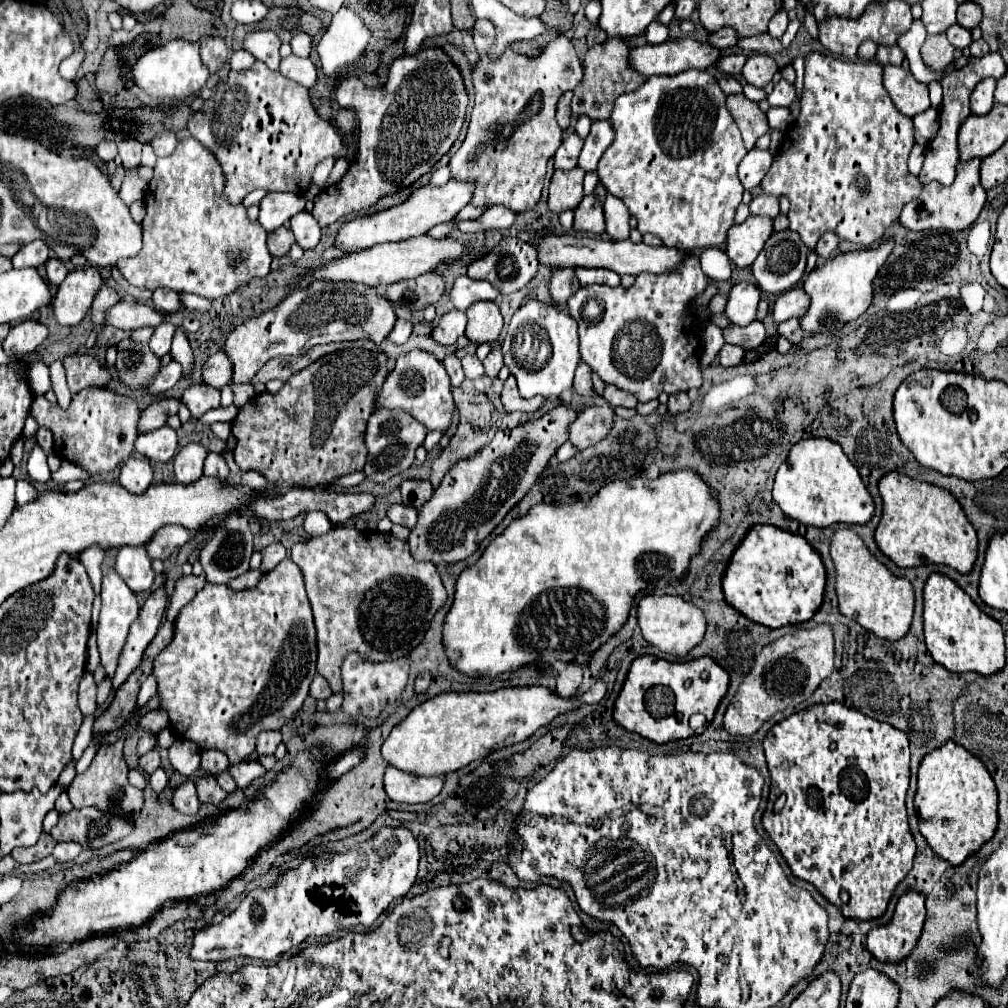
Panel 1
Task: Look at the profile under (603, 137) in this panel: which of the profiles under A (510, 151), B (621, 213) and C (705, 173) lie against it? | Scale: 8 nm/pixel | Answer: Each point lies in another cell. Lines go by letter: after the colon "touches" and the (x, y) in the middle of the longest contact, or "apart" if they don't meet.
A: apart
B: apart
C: touches (608, 145)

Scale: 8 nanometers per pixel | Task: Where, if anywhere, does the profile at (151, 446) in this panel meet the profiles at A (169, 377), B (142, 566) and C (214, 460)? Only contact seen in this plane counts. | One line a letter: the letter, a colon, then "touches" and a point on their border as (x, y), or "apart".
A: apart
B: apart
C: apart

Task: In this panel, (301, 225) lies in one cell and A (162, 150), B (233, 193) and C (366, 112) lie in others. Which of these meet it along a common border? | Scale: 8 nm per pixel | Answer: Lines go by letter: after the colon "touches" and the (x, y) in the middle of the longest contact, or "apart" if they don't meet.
A: apart
B: apart
C: touches (316, 219)

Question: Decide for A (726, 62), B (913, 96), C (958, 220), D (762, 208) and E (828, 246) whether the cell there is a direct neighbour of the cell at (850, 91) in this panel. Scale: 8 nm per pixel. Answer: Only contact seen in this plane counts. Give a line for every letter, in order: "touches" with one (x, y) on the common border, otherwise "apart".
A: apart
B: touches (890, 97)
C: touches (908, 202)
D: touches (771, 194)
E: touches (824, 233)

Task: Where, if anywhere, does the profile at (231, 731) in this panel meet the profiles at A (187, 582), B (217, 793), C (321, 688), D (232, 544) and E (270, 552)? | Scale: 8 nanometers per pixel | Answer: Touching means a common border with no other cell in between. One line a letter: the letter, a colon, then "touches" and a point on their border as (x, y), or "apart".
A: touches (188, 602)
B: apart
C: touches (311, 683)
D: touches (217, 584)
E: touches (277, 564)

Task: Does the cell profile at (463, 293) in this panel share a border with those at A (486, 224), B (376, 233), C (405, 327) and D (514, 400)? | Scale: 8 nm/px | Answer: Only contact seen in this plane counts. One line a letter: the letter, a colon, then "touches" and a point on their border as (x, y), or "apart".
A: apart
B: apart
C: apart
D: apart

